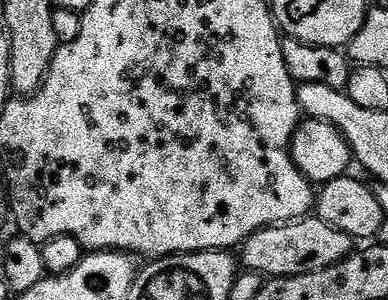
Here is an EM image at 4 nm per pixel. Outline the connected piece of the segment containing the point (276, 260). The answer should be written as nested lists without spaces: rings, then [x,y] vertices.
[[[304,216],[302,218],[292,218],[289,222],[281,222],[278,224],[274,224],[272,226],[263,226],[260,230],[253,232],[250,236],[247,237],[246,241],[242,243],[241,251],[243,250],[243,258],[241,254],[241,262],[243,262],[248,271],[258,272],[264,276],[270,276],[271,278],[288,278],[291,274],[303,274],[309,270],[313,269],[322,269],[324,266],[331,265],[337,262],[341,257],[346,257],[352,251],[353,248],[353,240],[347,235],[345,232],[341,232],[337,228],[333,228],[330,224],[328,224],[324,218],[320,218],[318,216]]]

